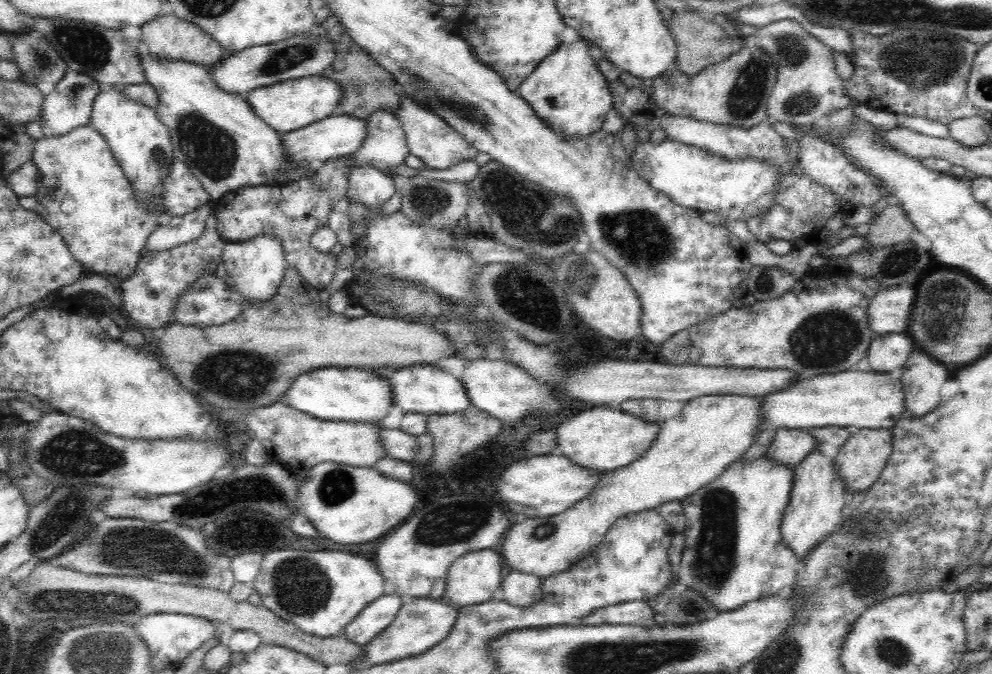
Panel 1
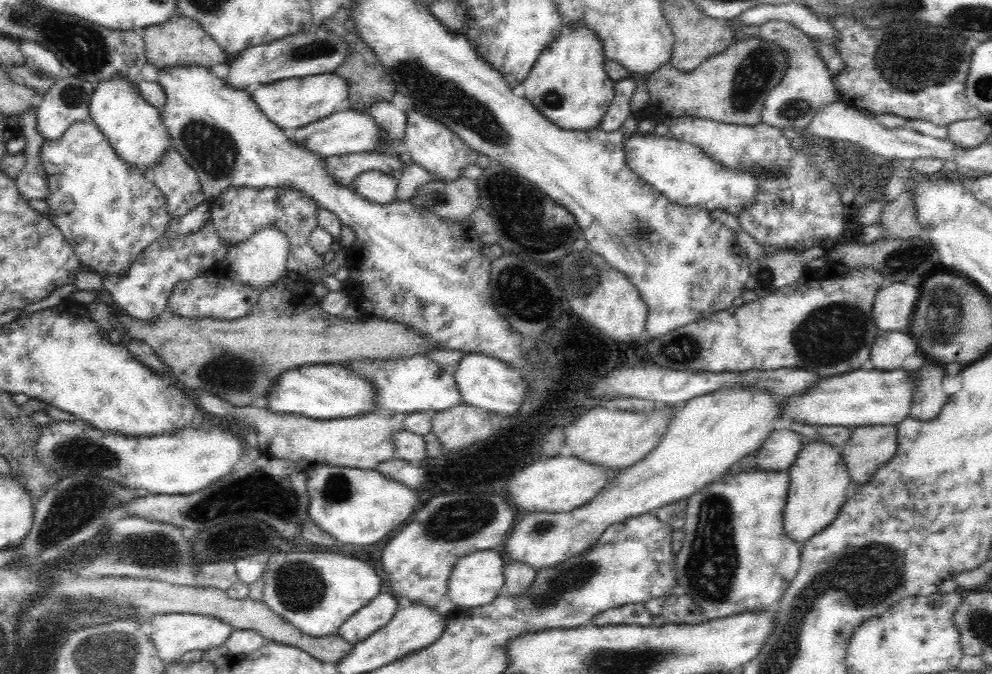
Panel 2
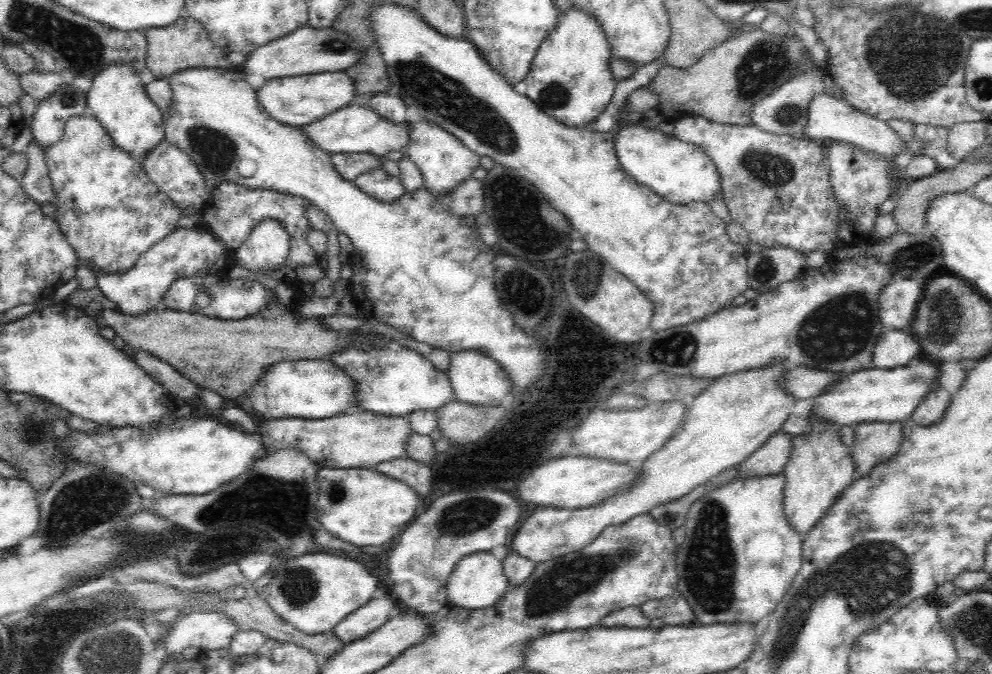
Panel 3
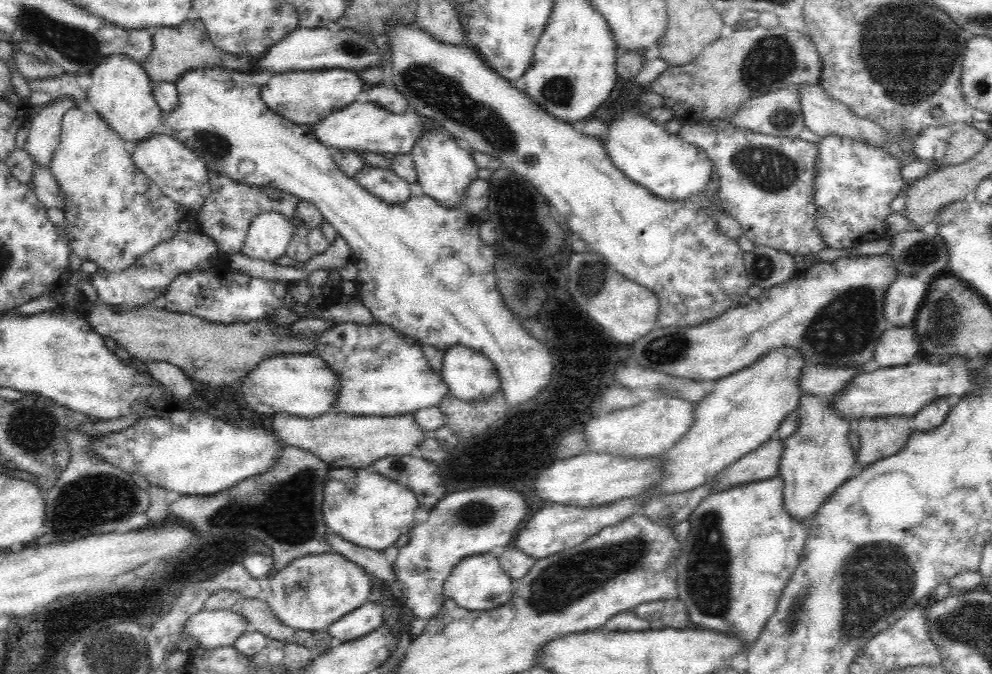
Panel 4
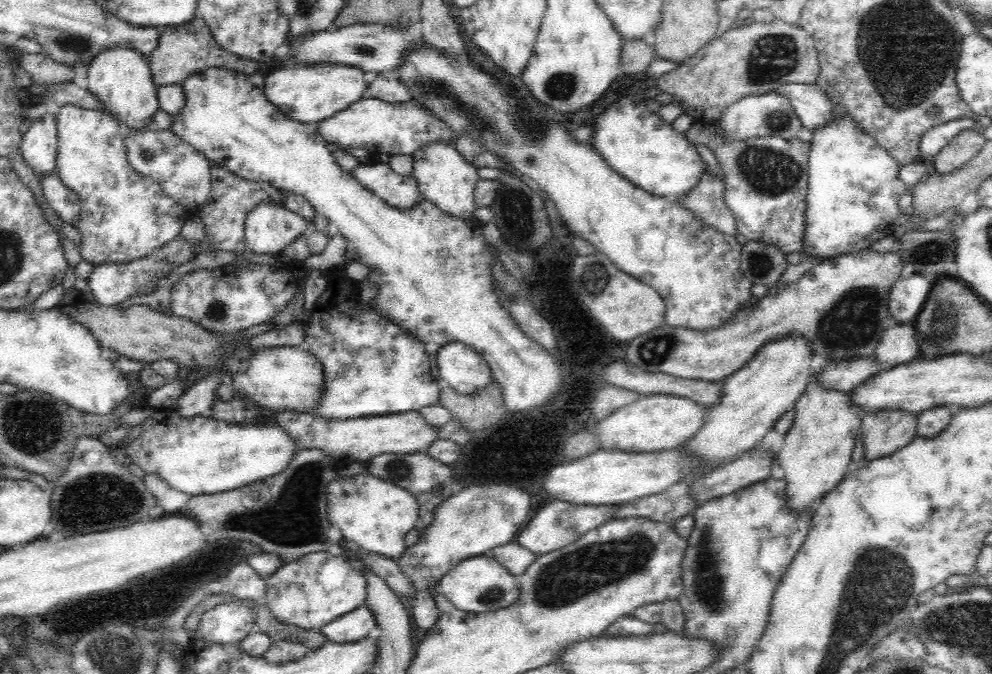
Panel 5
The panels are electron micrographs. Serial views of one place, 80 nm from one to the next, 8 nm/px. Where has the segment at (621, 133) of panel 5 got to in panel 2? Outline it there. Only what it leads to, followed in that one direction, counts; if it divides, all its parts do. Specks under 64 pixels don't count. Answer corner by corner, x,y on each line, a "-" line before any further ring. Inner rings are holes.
634,133
627,140
625,139
625,147
631,171
674,204
700,207
710,213
722,210
724,213
738,217
743,210
750,208
756,202
759,179
751,172
751,168
729,170
719,162
715,162
697,146
670,139
668,136
656,137
652,133
645,135

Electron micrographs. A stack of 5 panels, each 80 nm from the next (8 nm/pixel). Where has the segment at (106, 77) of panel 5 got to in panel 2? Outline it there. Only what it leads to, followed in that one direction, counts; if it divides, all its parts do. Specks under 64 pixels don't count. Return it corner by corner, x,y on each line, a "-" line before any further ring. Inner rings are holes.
114,77
96,85
88,120
100,129
118,158
144,176
171,147
171,138
160,118
159,109
148,104
142,95
136,93
134,83
124,77

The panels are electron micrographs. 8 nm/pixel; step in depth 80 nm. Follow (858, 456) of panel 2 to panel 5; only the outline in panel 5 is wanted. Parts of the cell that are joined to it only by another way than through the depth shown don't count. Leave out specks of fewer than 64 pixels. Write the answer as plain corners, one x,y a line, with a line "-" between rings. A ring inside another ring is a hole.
900,410
867,412
860,415
859,435
864,443
866,462
894,454
917,435
916,415

